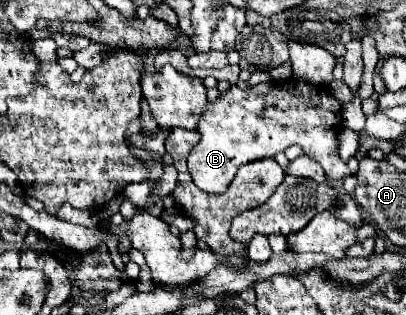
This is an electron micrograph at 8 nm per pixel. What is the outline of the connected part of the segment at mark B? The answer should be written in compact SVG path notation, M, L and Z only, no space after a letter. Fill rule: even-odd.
M301 80L265 82L243 92L231 86L215 102L209 102L207 110L199 118L197 130L201 142L189 154L189 172L195 186L205 192L225 192L239 166L273 158L286 148L299 144L303 152L319 162L327 174L327 180L341 180L351 176L347 164L339 158L337 130L341 128L341 102L335 100L329 88L315 84L303 84Z

